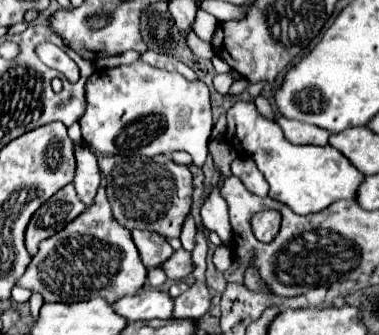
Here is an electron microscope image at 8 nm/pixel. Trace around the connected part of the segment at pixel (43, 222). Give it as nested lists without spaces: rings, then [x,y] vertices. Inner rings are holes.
[[[67,184],[55,192],[35,214],[25,230],[25,248],[31,256],[37,254],[41,240],[63,230],[71,220],[75,220],[87,206],[77,198],[75,186]]]

